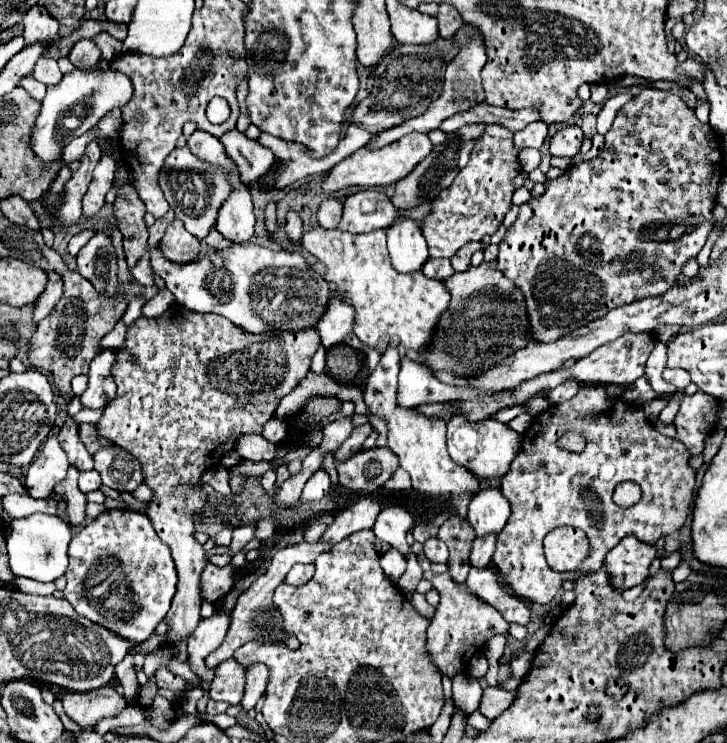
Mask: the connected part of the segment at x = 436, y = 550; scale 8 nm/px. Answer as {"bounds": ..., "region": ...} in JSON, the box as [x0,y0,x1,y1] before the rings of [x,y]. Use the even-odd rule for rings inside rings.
{"bounds":[423,536,449,562],"region":[[[437,536],[429,538],[425,542],[425,548],[423,548],[425,556],[431,560],[431,562],[447,562],[449,558],[449,550],[447,550],[447,544],[441,542]]]}

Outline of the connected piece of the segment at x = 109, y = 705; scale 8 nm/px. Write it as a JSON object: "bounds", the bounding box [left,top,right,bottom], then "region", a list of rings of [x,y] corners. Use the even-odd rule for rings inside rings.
{"bounds":[61,686,129,726],"region":[[[103,686],[89,692],[67,692],[61,702],[65,714],[81,726],[91,726],[101,718],[119,716],[129,706],[115,686]]]}

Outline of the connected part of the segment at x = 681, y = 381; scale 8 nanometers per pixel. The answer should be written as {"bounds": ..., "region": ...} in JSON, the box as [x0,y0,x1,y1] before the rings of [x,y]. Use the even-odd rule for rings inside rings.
{"bounds":[663,368,691,388],"region":[[[665,368],[663,378],[665,378],[669,384],[677,386],[677,388],[685,388],[685,386],[691,382],[691,376],[687,374],[687,370],[671,370],[671,368]]]}

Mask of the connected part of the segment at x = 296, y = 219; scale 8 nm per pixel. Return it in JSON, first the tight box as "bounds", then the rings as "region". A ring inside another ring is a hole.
{"bounds":[285,210,303,246],"region":[[[289,210],[289,214],[287,214],[285,234],[287,234],[287,238],[289,238],[291,244],[295,244],[295,246],[301,244],[301,238],[303,238],[303,222],[301,222],[301,216],[295,210]]]}

